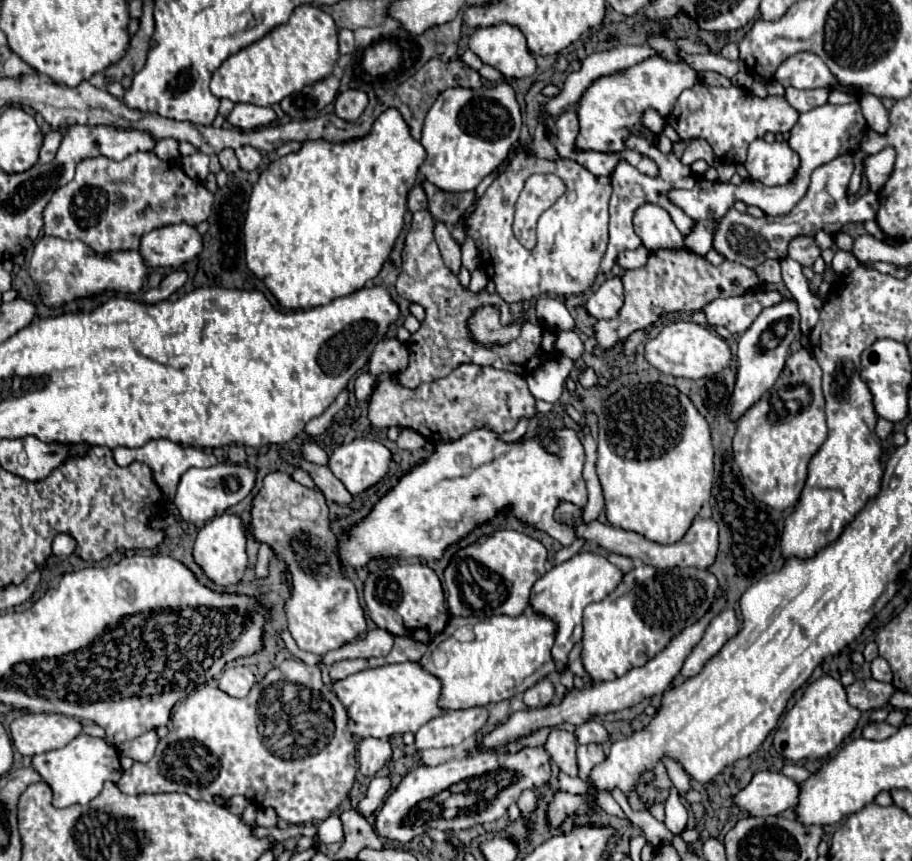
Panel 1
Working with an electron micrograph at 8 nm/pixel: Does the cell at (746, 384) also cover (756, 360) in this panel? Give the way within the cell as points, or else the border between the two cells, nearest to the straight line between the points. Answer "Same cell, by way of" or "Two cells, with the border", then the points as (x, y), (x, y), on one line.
Same cell, by way of (752, 372)

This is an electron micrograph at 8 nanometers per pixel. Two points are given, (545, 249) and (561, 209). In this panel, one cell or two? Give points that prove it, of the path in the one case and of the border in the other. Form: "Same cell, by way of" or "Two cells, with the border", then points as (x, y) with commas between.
Same cell, by way of (550, 237)

